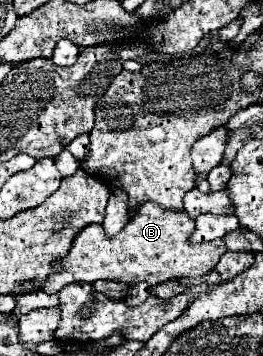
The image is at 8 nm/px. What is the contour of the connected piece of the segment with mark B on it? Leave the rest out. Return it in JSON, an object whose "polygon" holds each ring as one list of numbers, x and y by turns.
{"polygon":[[145,202,137,206,127,226,115,234,107,236,101,224,85,226,75,238,69,254,61,260,62,269,53,272,43,286,43,292,57,294,63,286,74,282,95,282,95,280,115,280,129,286,147,282,157,286,173,278,203,276,215,268,219,258,227,252,223,240,191,244,189,238,195,230,195,222,185,210,165,210,155,202]]}

